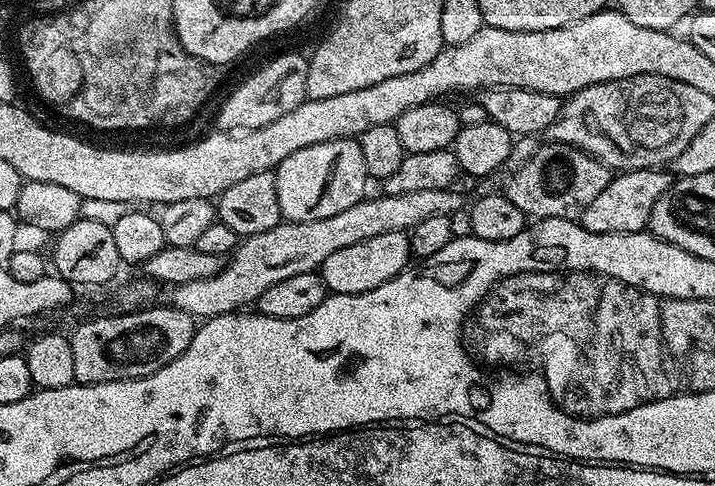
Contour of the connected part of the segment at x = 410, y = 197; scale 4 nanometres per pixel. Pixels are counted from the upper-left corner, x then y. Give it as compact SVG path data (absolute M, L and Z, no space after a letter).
M452 188L414 190L410 194L380 194L377 200L365 198L350 206L350 210L342 210L342 214L330 214L330 218L318 218L314 222L282 222L274 226L274 230L241 239L217 276L175 285L171 289L171 307L189 312L193 318L227 316L243 309L247 300L259 301L260 295L270 290L274 282L294 278L294 274L317 271L330 254L343 250L345 246L366 242L366 238L374 238L377 234L408 232L426 218L451 216L465 204L466 200Z

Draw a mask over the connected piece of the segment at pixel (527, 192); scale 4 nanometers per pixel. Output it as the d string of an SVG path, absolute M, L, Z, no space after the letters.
M544 142L544 145L537 147L532 155L527 160L519 165L520 168L508 180L508 185L502 188L503 195L510 198L510 202L514 202L514 206L518 206L518 210L522 210L525 217L528 218L543 218L546 220L576 220L586 210L586 206L590 206L590 202L594 202L594 198L598 198L598 194L602 194L602 190L606 190L606 186L611 182L613 173L608 165L603 164L600 160L595 160L589 152L582 151L581 148L573 148L571 144L557 144L555 142Z

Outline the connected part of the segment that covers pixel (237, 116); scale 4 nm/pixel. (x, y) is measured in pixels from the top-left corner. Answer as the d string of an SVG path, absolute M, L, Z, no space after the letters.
M284 52L269 64L262 65L225 98L224 105L219 105L214 116L215 127L220 130L251 130L274 122L274 118L282 118L282 114L290 114L290 110L294 110L294 106L302 103L308 95L308 62L309 57L300 52Z

